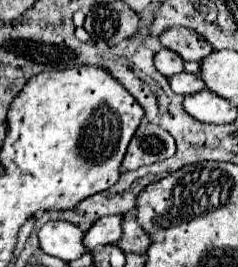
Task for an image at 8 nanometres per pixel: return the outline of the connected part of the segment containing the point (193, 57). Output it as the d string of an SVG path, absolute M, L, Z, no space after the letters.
M170 27L160 33L160 43L172 51L176 51L184 61L202 61L210 55L212 45L206 39L200 39L196 31L186 27Z

